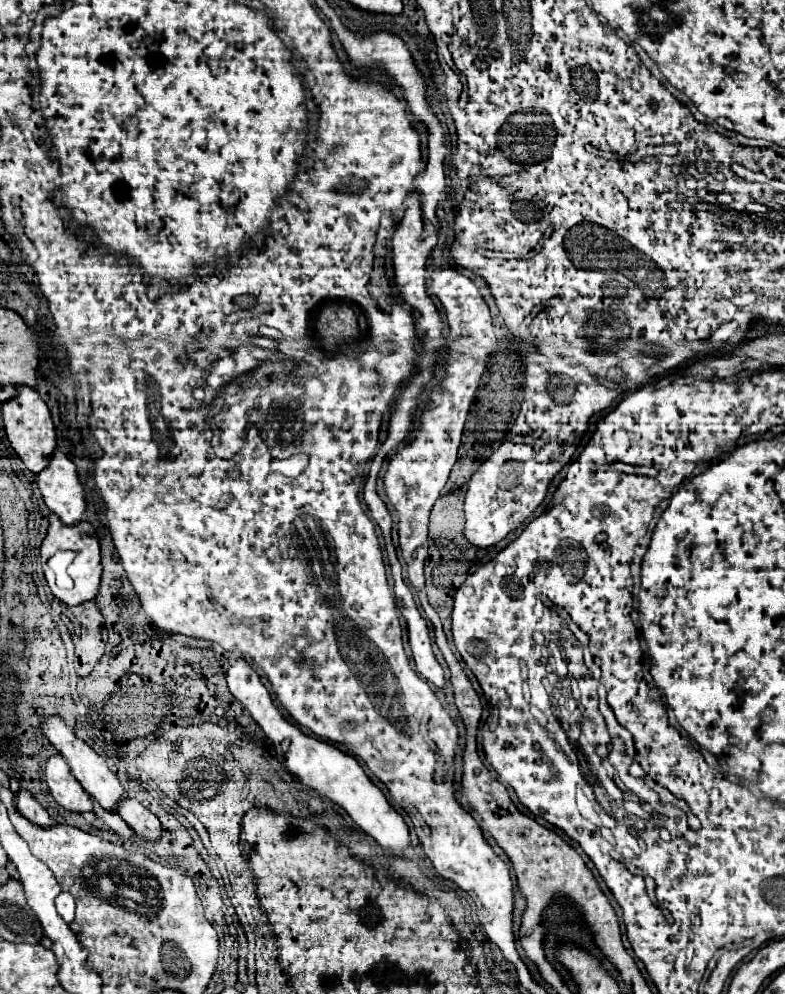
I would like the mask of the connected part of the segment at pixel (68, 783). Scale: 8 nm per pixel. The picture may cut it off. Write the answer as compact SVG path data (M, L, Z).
M55 755L47 761L47 779L51 783L51 795L61 807L77 813L93 811L93 801L77 783L77 779L73 779L71 769L61 755Z

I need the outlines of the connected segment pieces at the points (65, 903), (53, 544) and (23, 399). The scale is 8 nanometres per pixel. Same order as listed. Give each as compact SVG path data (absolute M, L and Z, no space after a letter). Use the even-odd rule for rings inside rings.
M61 893L55 899L55 905L57 905L57 913L63 917L65 923L71 923L75 919L75 899L73 899L73 895Z
M51 513L49 517L51 525L49 525L49 531L47 531L47 537L41 545L41 557L51 557L55 555L55 551L63 551L63 549L69 549L69 551L75 551L79 553L79 557L73 561L73 565L69 567L69 577L75 581L75 585L71 589L63 589L63 591L57 591L57 599L67 603L67 605L81 605L85 601L91 601L97 597L99 593L99 583L101 583L101 573L103 573L103 567L101 567L101 551L99 551L99 541L97 541L97 535L95 535L95 529L91 523L79 523L79 525L65 525L61 523L61 519L57 519L57 515Z
M17 387L15 399L3 403L1 409L3 409L5 431L7 431L11 447L15 449L19 459L25 463L25 467L37 475L41 469L47 467L47 459L53 455L53 451L57 447L57 433L55 433L55 425L53 425L49 407L45 405L45 401L39 397L39 393L35 389Z

